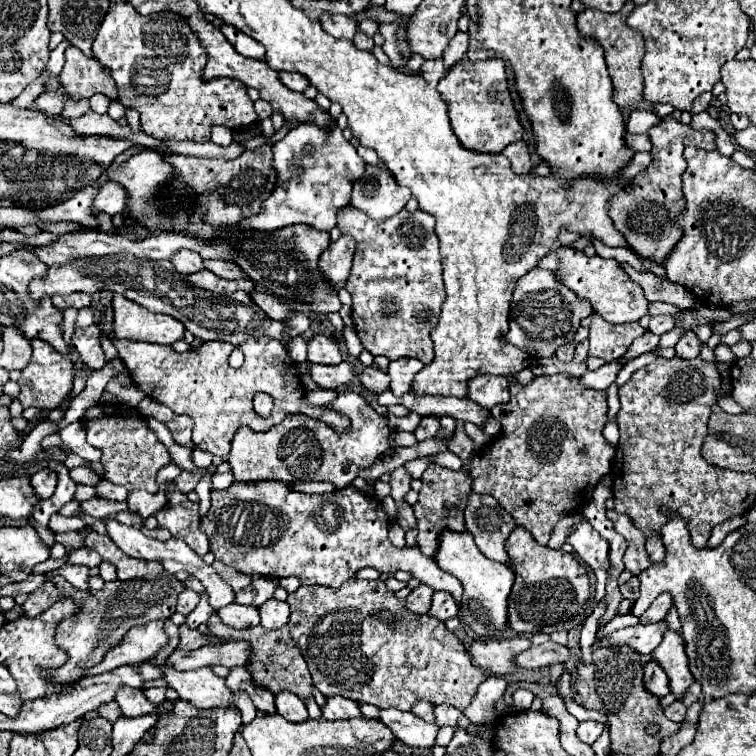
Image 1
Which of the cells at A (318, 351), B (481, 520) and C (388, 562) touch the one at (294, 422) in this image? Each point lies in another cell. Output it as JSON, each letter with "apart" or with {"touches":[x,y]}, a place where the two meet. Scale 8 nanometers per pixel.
{"A":"apart","B":"apart","C":{"touches":[262,480]}}

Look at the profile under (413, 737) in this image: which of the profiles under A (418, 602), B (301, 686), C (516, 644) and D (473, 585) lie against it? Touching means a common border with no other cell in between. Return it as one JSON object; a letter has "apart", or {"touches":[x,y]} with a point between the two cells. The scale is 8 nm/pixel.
{"A":"apart","B":"apart","C":"apart","D":"apart"}

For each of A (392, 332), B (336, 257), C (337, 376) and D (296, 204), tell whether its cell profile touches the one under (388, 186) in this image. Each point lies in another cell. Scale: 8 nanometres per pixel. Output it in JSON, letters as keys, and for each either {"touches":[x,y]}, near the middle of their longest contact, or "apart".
{"A":{"touches":[371,217]},"B":"apart","C":"apart","D":{"touches":[354,182]}}

